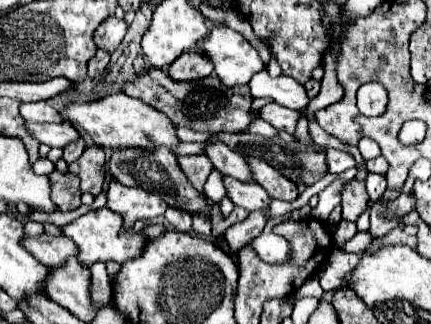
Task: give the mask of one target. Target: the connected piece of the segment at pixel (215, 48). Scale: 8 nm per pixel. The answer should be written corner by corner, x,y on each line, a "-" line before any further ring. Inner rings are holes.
213,28
209,38
199,46
215,64
215,74
223,80
225,86
237,86
247,84
255,72
261,72
265,68
259,50
253,48
239,32
231,28

